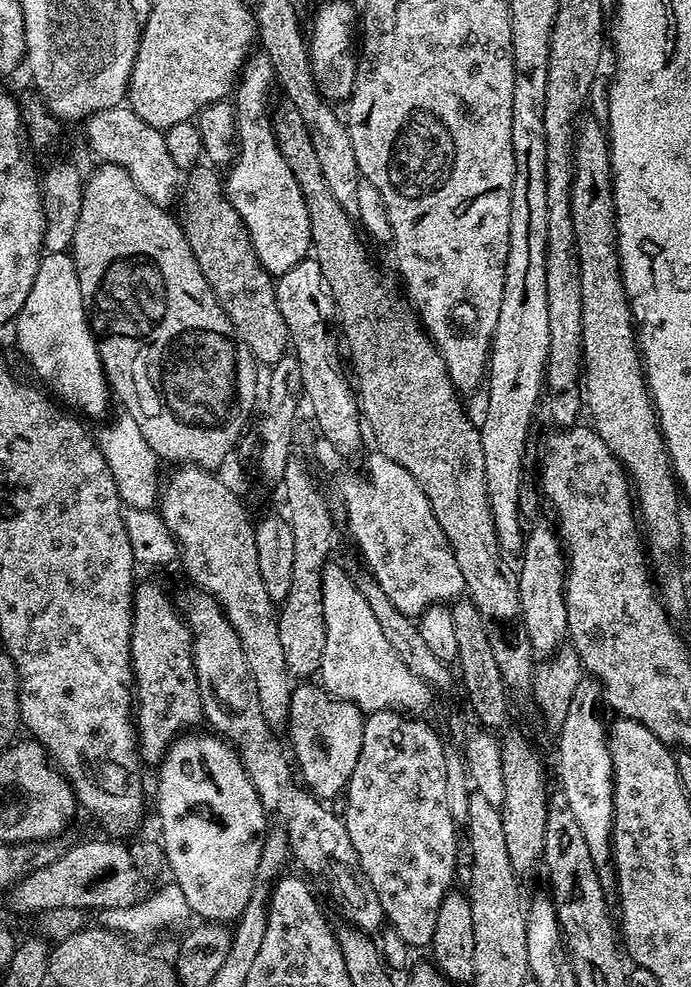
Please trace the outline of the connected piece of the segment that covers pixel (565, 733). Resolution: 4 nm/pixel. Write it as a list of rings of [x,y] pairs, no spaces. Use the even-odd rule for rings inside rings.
[[[583,683],[576,691],[576,696],[570,704],[570,710],[559,727],[558,756],[560,758],[560,778],[564,788],[564,804],[575,815],[590,847],[590,856],[599,870],[599,878],[605,890],[615,887],[616,878],[611,860],[614,854],[615,831],[615,780],[613,779],[612,751],[608,746],[608,728],[604,724],[600,704],[600,692],[595,683]]]

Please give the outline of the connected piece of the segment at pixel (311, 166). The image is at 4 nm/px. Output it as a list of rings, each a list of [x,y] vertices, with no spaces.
[[[281,103],[277,108],[275,105],[271,113],[272,133],[306,202],[312,235],[311,251],[318,266],[322,266],[346,341],[347,355],[348,352],[352,355],[352,364],[356,367],[354,388],[358,393],[363,423],[371,435],[372,432],[376,435],[378,451],[398,462],[398,466],[402,466],[402,470],[409,472],[422,486],[438,522],[452,543],[460,569],[464,571],[470,599],[478,606],[485,621],[493,625],[504,624],[494,632],[495,639],[499,641],[495,650],[500,677],[513,693],[516,691],[518,695],[527,697],[532,691],[534,653],[528,633],[520,621],[520,578],[517,569],[508,562],[509,557],[500,545],[494,526],[480,428],[472,425],[442,354],[402,295],[397,281],[387,280],[376,269],[367,246],[356,233],[357,221],[346,214],[331,194],[306,122],[294,105]]]

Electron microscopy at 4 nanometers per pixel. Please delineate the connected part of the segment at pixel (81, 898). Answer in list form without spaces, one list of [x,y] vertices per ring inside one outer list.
[[[114,838],[88,840],[71,845],[64,856],[45,868],[34,869],[10,888],[6,898],[16,912],[41,914],[58,907],[87,910],[129,908],[139,903],[149,880],[162,868],[164,857],[159,843],[136,842],[131,847]]]

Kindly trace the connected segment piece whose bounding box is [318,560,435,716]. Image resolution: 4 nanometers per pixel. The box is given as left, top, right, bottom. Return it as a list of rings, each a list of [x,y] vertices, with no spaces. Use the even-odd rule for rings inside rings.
[[[331,560],[323,570],[323,616],[326,622],[326,645],[322,654],[322,662],[318,673],[327,692],[331,697],[348,700],[359,706],[366,714],[374,712],[389,711],[390,709],[403,711],[405,713],[422,716],[429,710],[434,698],[431,685],[425,683],[420,676],[413,674],[413,671],[402,661],[394,646],[387,641],[386,634],[374,610],[362,592],[358,590],[355,579],[338,564]]]

